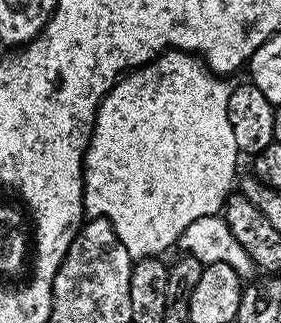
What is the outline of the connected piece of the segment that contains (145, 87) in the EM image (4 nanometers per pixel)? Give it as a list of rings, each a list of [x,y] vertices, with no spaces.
[[[166,50],[158,54],[152,62],[145,66],[129,71],[128,74],[117,79],[117,83],[105,93],[105,98],[97,106],[97,119],[91,132],[89,147],[85,153],[85,214],[89,218],[105,218],[113,225],[115,236],[127,248],[130,258],[140,260],[155,258],[164,255],[164,250],[169,250],[178,245],[180,237],[189,224],[200,217],[220,215],[225,201],[229,198],[235,186],[237,174],[237,158],[239,151],[235,144],[235,136],[229,127],[227,116],[227,100],[229,99],[230,83],[224,77],[218,76],[205,65],[198,55],[188,54],[185,50]]]

